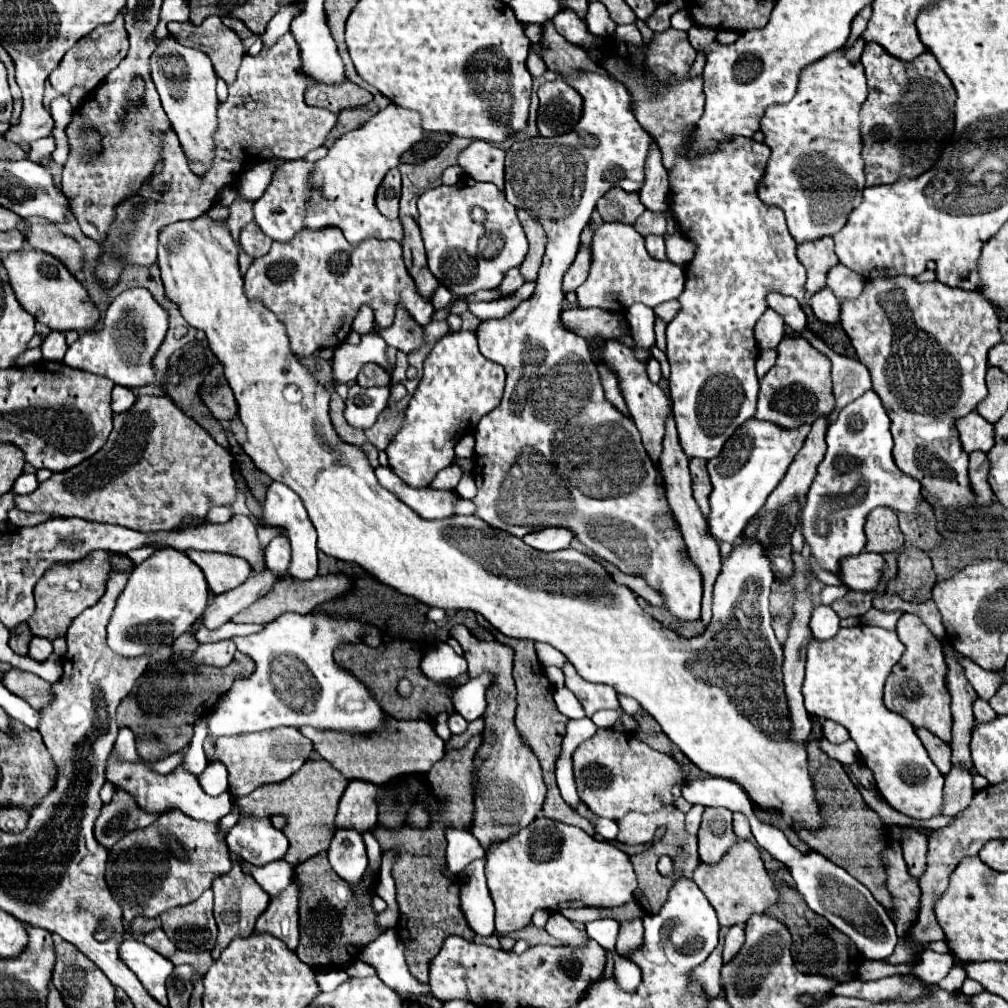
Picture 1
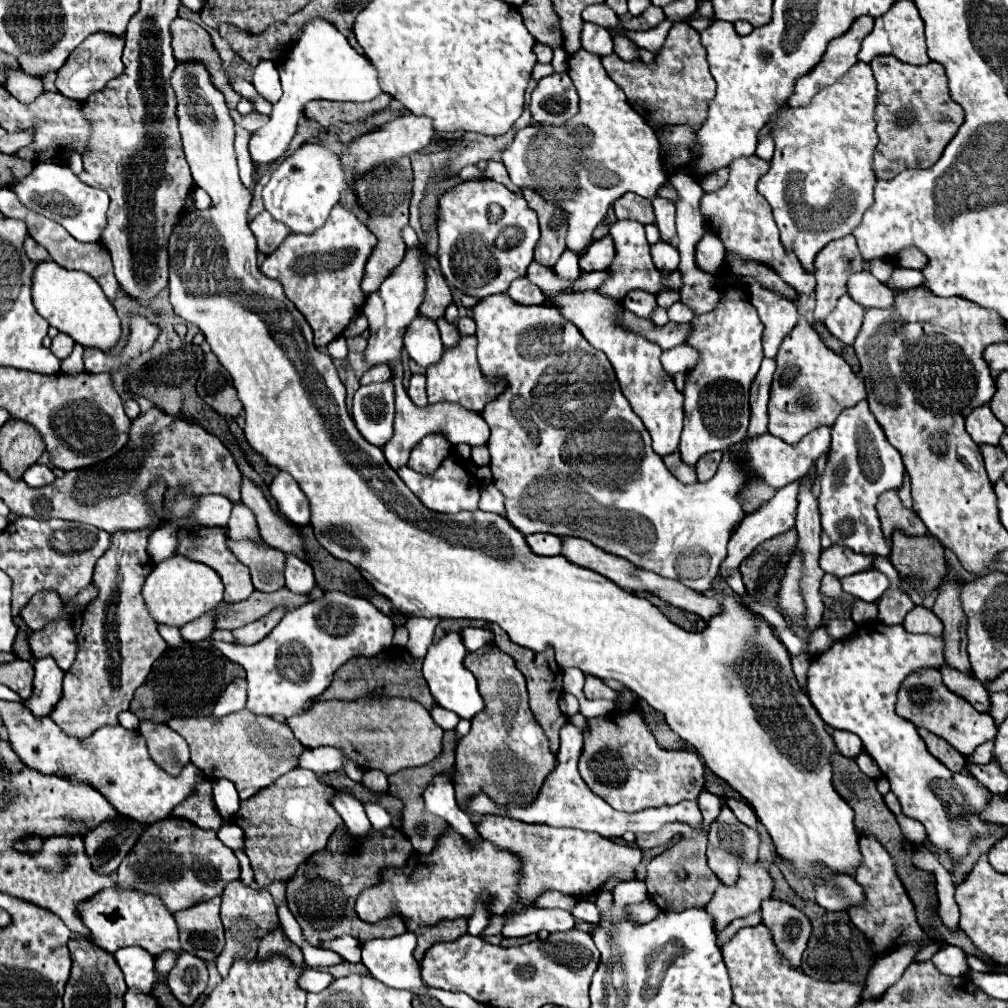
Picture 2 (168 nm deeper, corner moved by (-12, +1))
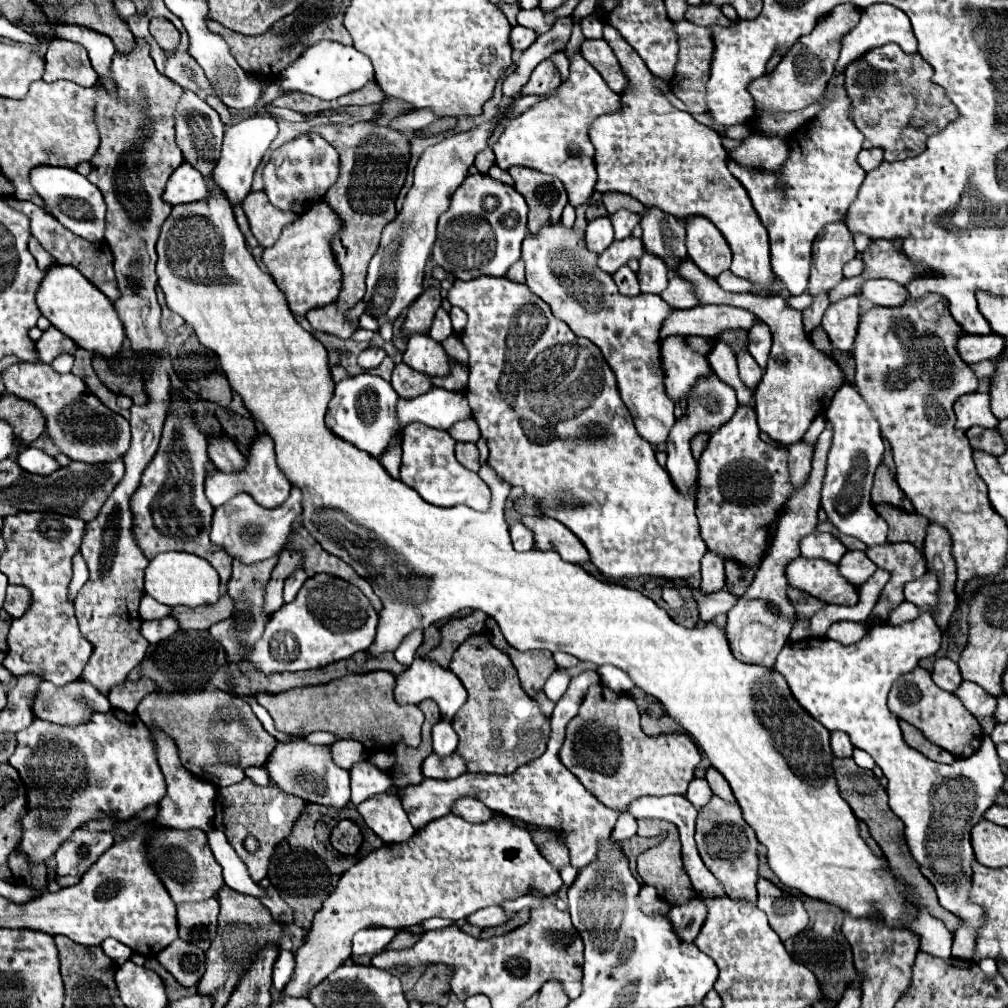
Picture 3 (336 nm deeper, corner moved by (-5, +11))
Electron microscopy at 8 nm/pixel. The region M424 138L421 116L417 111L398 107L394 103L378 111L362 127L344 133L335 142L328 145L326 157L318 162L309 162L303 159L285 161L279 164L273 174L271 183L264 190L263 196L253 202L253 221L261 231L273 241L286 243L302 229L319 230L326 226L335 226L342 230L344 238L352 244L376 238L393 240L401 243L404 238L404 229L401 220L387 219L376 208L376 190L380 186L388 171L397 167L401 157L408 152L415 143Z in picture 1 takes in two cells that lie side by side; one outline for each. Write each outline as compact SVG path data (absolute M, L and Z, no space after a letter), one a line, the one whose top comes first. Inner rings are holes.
M391 102L362 127L344 133L330 143L326 157L315 162L311 176L315 190L307 203L305 228L319 230L326 226L338 227L352 244L370 238L401 243L404 238L401 220L387 219L380 213L376 208L376 190L388 171L397 167L405 152L423 138L420 114Z
M304 158L283 160L283 163L276 168L271 183L264 190L263 196L253 202L253 221L264 234L268 235L268 238L286 243L302 229L305 229L307 203L315 190L315 184L311 178L314 170L315 162L306 161Z

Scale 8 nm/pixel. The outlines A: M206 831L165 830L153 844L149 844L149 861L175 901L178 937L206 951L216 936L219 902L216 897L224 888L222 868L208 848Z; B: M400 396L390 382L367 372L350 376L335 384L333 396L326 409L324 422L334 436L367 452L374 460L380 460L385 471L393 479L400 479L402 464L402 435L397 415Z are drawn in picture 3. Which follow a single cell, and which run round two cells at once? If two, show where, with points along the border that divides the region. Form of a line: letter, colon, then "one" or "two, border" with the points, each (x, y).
A: two, border (215, 897), (200, 901), (181, 902), (176, 905)
B: two, border (400, 438), (397, 437), (386, 448), (380, 459)

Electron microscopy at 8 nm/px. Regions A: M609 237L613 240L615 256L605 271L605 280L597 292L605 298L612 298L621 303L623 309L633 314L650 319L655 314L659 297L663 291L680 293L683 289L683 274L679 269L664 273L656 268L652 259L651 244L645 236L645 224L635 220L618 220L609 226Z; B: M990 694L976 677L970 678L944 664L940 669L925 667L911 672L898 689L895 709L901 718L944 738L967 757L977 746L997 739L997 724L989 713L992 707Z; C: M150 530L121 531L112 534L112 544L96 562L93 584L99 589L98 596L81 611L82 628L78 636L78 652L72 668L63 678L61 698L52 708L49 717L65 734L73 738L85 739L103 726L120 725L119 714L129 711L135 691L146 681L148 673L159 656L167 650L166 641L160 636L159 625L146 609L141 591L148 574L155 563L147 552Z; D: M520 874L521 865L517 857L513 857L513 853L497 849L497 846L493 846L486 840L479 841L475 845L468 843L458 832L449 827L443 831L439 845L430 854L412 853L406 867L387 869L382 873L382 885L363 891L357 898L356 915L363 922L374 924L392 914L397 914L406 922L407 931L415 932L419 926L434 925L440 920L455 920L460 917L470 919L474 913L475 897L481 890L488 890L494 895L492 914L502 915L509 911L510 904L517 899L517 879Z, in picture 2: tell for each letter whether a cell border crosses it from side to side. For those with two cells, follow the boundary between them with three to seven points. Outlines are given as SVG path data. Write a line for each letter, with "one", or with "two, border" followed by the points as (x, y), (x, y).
A: two, border (655, 297), (651, 293), (635, 289), (620, 302)
B: two, border (939, 669), (942, 681), (950, 689), (961, 695), (979, 711), (988, 713)
C: one
D: one

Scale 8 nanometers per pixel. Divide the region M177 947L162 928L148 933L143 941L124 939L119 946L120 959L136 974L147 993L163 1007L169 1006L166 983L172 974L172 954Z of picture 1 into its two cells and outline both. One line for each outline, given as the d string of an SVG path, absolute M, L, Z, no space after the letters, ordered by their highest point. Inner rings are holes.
M162 928L155 929L155 931L148 933L144 937L143 943L168 960L171 960L172 954L177 951L177 947L170 942L170 939L164 934Z
M124 939L119 946L120 959L136 974L147 993L163 1007L169 1006L166 983L172 974L174 964L143 941Z

